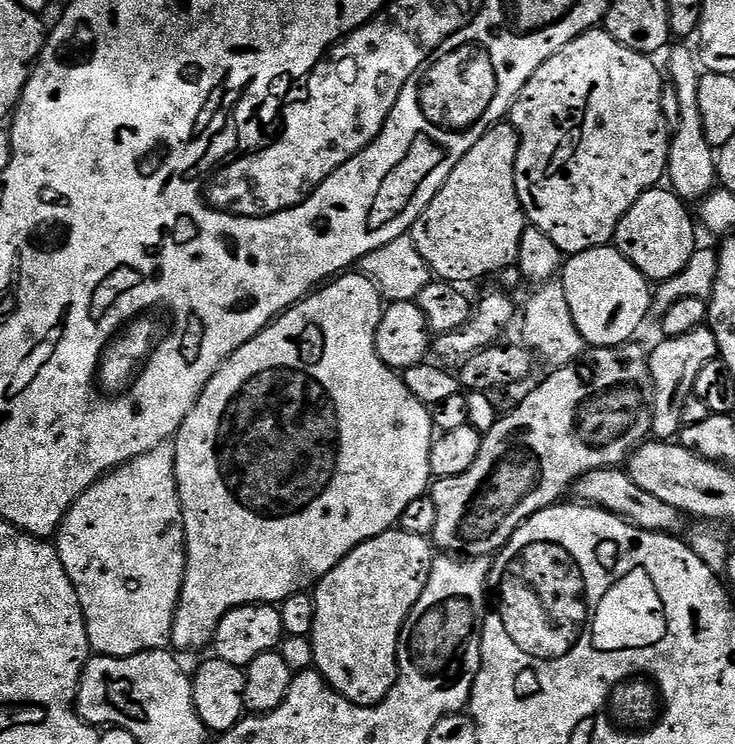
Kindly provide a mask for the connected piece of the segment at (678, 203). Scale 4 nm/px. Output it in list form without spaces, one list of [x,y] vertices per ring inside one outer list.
[[[657,186],[651,188],[646,194],[642,194],[642,198],[638,198],[638,202],[634,202],[634,206],[630,206],[630,210],[626,210],[626,214],[618,222],[614,237],[614,247],[649,282],[659,282],[674,278],[674,274],[678,274],[678,270],[684,269],[686,262],[690,262],[690,258],[696,253],[698,247],[698,241],[696,241],[696,228],[698,232],[698,224],[694,219],[693,213],[692,216],[688,213],[688,208],[689,205],[667,187]]]

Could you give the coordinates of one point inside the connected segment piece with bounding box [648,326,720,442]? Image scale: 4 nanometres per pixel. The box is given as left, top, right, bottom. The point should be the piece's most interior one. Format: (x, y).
(674, 364)

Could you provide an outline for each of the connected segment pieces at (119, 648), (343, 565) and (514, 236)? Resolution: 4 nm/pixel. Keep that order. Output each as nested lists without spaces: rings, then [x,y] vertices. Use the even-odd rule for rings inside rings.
[[[169,442],[150,450],[146,454],[126,462],[120,468],[103,476],[90,490],[86,490],[70,506],[66,518],[60,524],[60,531],[54,537],[56,553],[62,558],[62,566],[78,594],[78,602],[82,606],[82,614],[86,622],[88,647],[97,656],[133,656],[143,652],[159,652],[167,649],[172,643],[172,627],[176,617],[176,607],[182,594],[182,582],[186,574],[188,546],[184,542],[184,515],[180,505],[180,492],[176,489],[176,446]]]
[[[399,530],[383,532],[374,538],[370,538],[366,542],[362,542],[350,554],[346,554],[346,558],[342,558],[342,562],[338,562],[338,566],[334,566],[334,570],[330,570],[330,574],[323,576],[320,583],[316,585],[314,589],[316,613],[314,614],[314,630],[310,637],[312,645],[314,646],[314,668],[315,671],[324,677],[327,684],[329,684],[339,696],[345,696],[352,704],[357,704],[363,708],[372,708],[388,697],[390,690],[396,685],[396,674],[398,671],[396,667],[396,655],[398,654],[400,635],[404,629],[404,623],[408,620],[410,610],[418,602],[418,598],[422,598],[422,590],[426,590],[426,582],[432,569],[433,559],[434,545],[429,537]]]
[[[511,123],[495,124],[450,170],[446,182],[438,190],[436,197],[422,210],[422,214],[414,222],[411,230],[414,246],[418,246],[418,254],[426,258],[429,270],[437,281],[465,286],[471,280],[480,280],[483,276],[495,277],[504,268],[516,264],[518,250],[522,242],[522,234],[526,227],[524,208],[516,193],[516,163],[520,149],[520,136]]]

